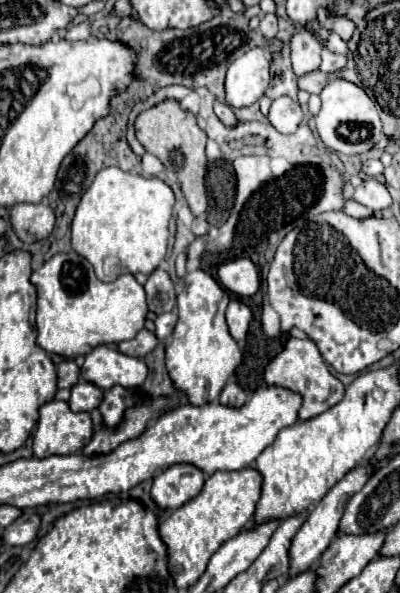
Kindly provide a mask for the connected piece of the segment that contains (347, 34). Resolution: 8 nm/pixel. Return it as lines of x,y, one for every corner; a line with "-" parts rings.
335,17
332,30
337,29
337,34
341,36
344,41
349,41
354,33
354,23
348,19
340,19

